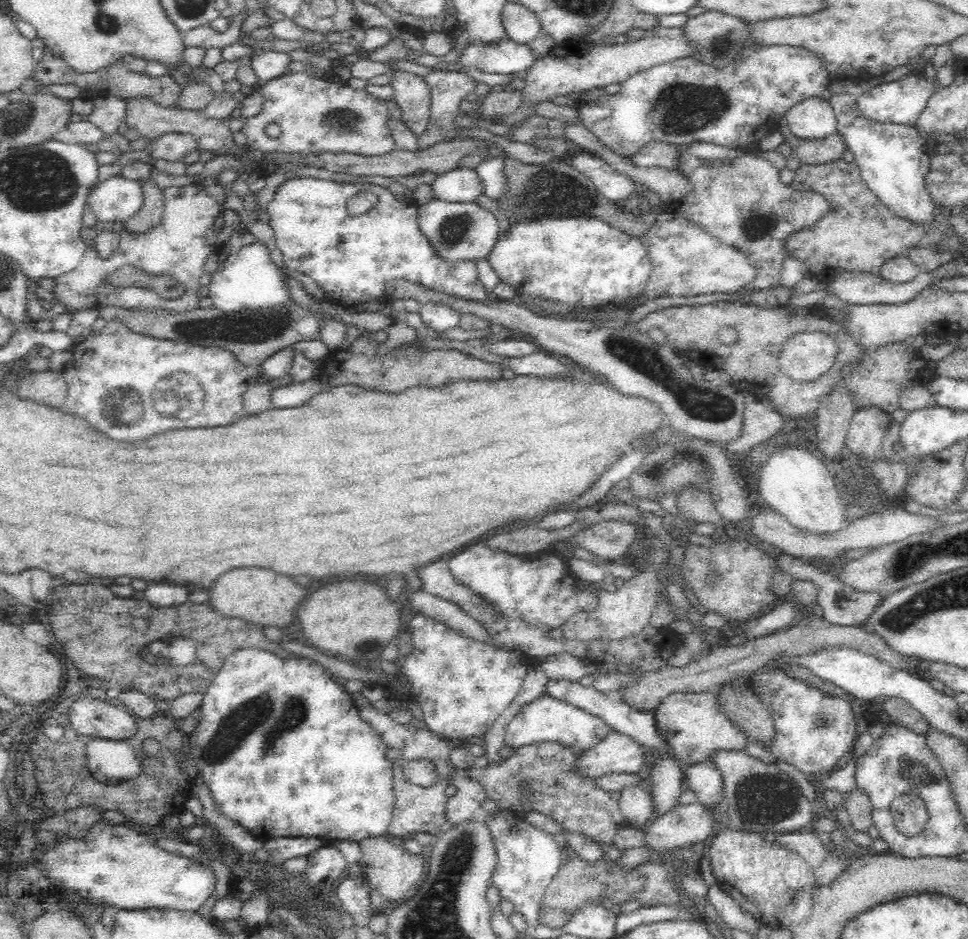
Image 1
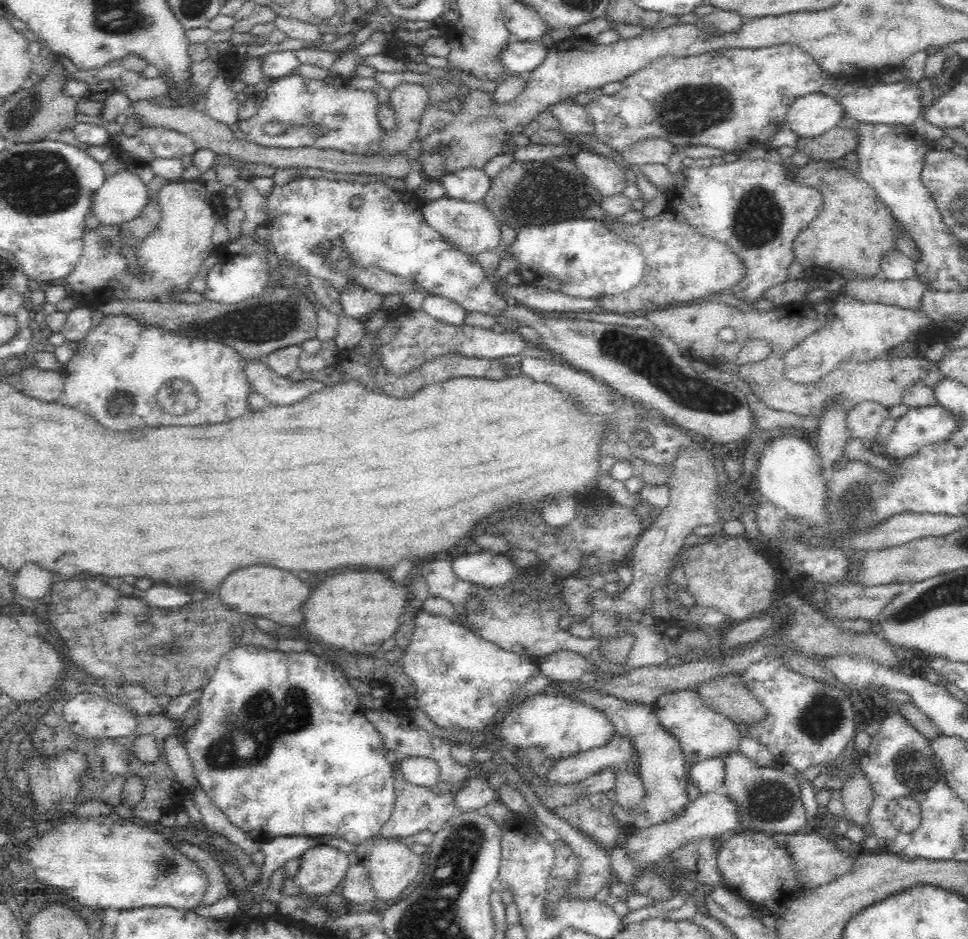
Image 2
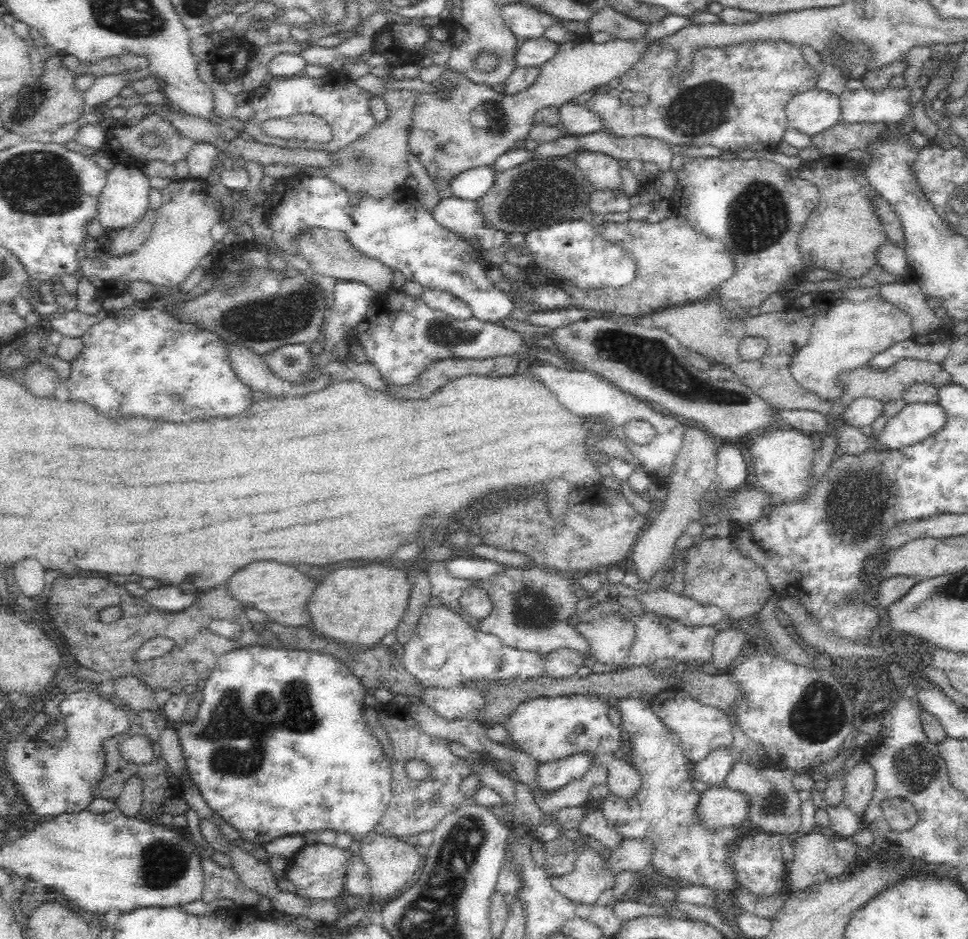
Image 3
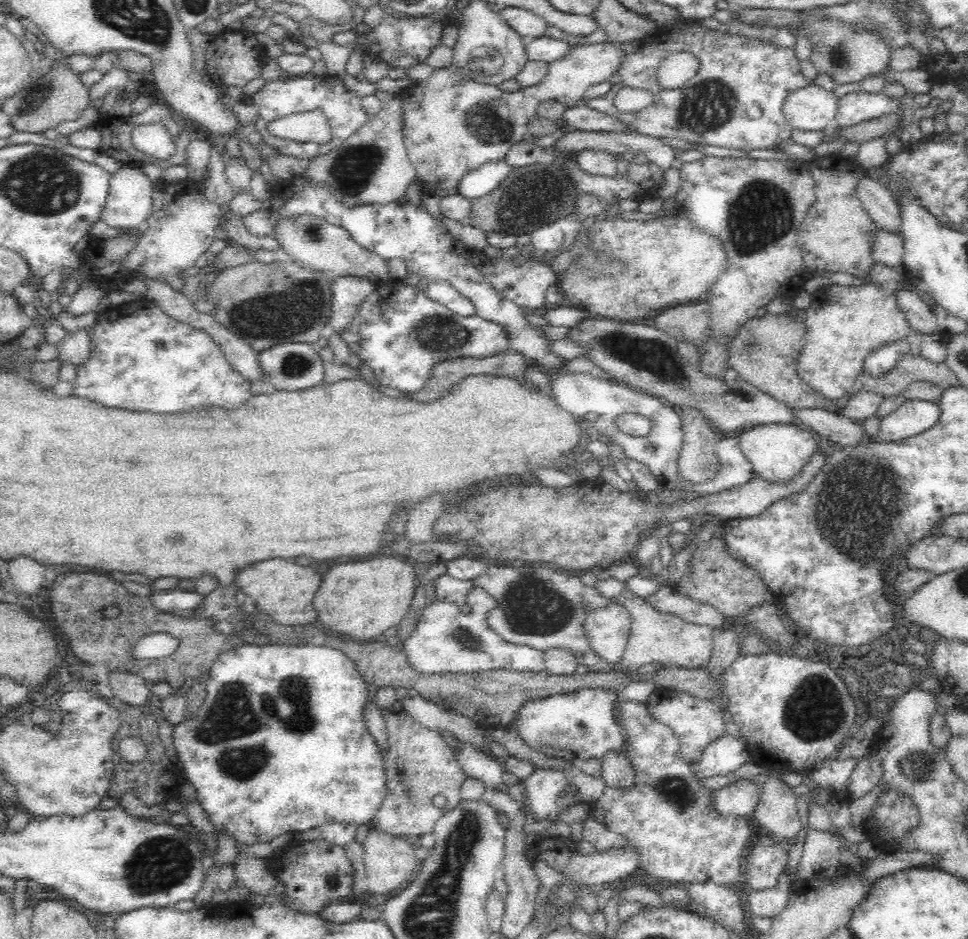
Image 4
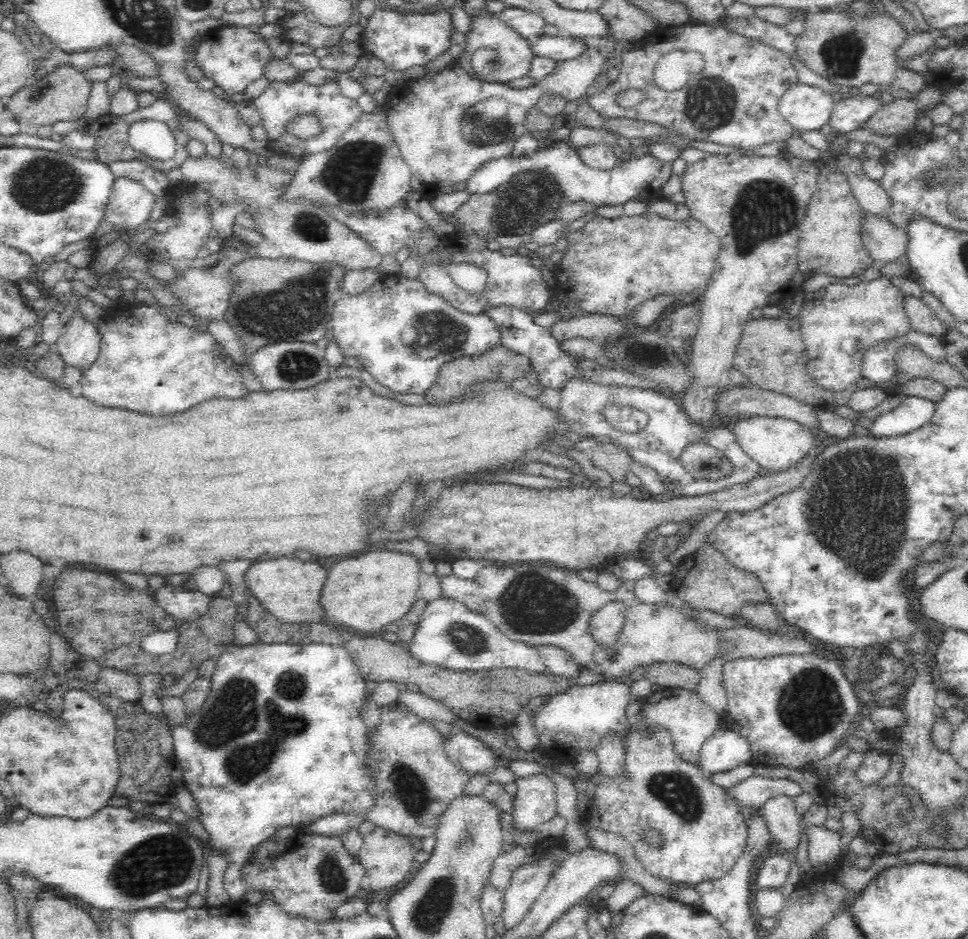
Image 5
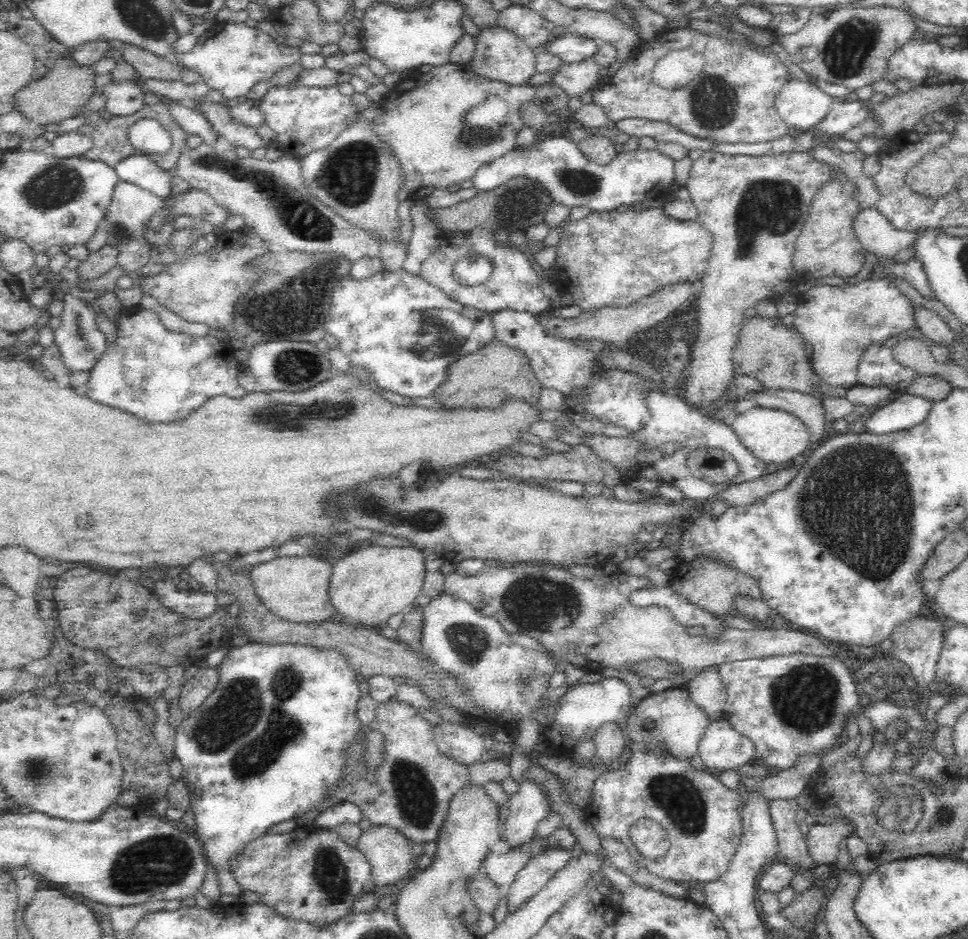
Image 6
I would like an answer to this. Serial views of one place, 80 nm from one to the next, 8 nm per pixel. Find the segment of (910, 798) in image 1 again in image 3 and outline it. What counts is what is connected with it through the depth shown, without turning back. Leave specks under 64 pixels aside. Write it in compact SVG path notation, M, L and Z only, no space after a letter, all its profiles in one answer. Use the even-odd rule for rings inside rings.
M899 797L882 800L879 809L892 831L906 831L913 828L919 820L919 815L913 804Z

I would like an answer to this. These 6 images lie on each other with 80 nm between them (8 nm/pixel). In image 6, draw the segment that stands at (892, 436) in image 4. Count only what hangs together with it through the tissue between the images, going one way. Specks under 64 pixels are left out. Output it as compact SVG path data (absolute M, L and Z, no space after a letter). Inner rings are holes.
M901 392L899 398L876 406L870 414L864 416L859 425L853 427L874 434L904 430L924 422L932 403L922 395Z

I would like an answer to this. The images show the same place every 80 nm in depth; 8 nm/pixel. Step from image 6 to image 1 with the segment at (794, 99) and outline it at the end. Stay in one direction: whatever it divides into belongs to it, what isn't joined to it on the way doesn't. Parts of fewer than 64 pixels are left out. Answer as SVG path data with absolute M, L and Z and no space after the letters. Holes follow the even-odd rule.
M823 96L808 97L791 106L786 116L788 128L798 138L822 138L837 130L837 116Z

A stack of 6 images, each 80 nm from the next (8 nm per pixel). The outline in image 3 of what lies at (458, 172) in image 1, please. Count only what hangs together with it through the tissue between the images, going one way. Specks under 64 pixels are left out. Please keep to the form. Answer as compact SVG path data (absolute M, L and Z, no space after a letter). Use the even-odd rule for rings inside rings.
M494 165L478 166L462 172L460 176L451 180L449 186L458 198L475 201L492 188L497 174L498 170Z

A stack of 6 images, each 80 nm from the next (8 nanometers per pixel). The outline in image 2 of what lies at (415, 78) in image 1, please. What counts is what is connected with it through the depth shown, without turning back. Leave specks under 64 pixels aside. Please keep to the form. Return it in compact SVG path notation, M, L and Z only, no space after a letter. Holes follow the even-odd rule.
M402 84L390 91L389 107L394 113L394 126L392 128L381 130L377 145L373 151L366 151L362 154L354 154L361 156L379 156L390 160L394 156L406 154L411 143L415 140L418 132L419 116L422 114L423 108L428 102L429 93L424 85L420 84Z

